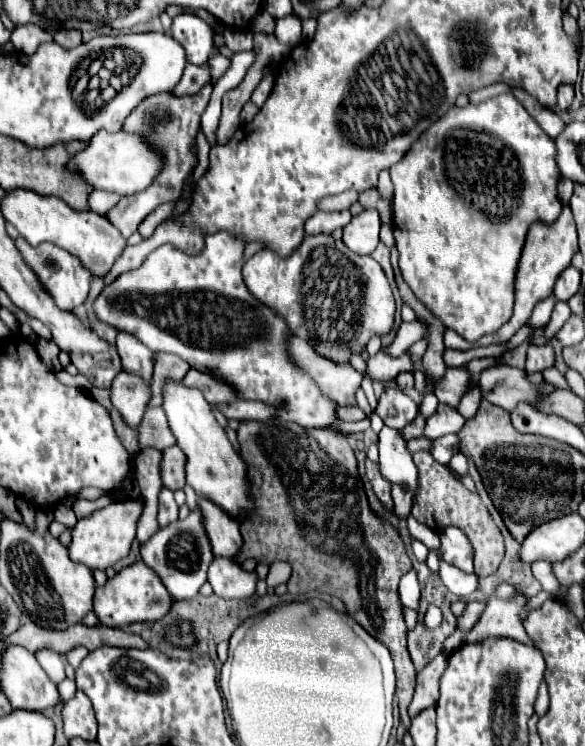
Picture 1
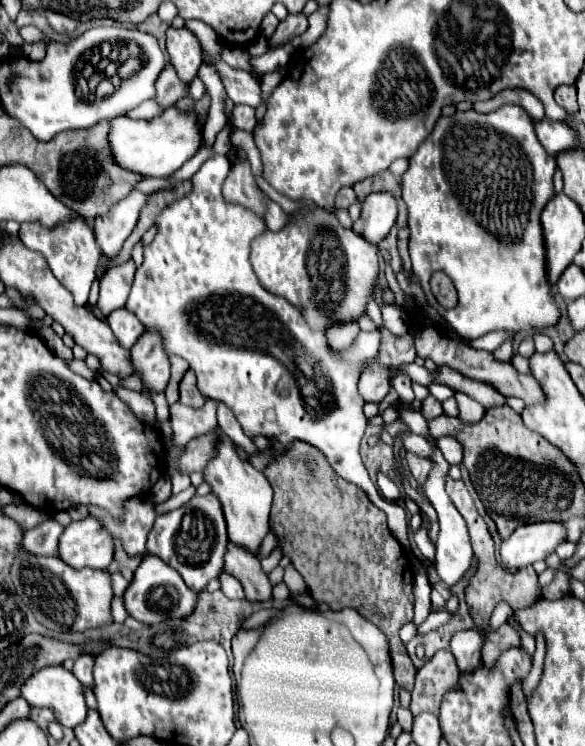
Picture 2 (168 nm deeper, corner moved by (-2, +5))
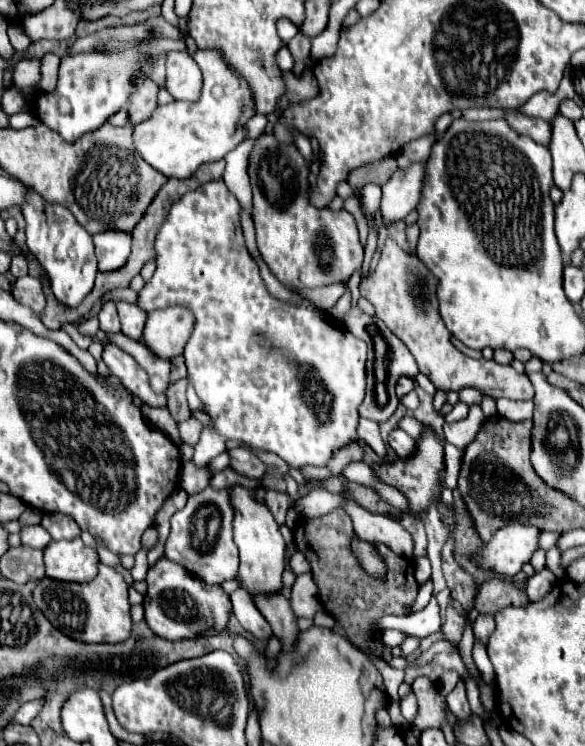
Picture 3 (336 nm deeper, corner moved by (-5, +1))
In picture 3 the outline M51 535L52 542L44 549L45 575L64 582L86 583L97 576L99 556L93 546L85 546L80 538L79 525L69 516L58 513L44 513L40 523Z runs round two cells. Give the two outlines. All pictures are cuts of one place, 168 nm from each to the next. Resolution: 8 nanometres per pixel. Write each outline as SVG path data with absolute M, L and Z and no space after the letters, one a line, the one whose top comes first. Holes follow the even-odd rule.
M44 513L40 523L51 535L52 540L72 540L82 533L79 525L69 516L58 513Z
M80 537L52 540L44 549L45 575L64 582L86 583L97 576L99 556L93 546L85 546Z

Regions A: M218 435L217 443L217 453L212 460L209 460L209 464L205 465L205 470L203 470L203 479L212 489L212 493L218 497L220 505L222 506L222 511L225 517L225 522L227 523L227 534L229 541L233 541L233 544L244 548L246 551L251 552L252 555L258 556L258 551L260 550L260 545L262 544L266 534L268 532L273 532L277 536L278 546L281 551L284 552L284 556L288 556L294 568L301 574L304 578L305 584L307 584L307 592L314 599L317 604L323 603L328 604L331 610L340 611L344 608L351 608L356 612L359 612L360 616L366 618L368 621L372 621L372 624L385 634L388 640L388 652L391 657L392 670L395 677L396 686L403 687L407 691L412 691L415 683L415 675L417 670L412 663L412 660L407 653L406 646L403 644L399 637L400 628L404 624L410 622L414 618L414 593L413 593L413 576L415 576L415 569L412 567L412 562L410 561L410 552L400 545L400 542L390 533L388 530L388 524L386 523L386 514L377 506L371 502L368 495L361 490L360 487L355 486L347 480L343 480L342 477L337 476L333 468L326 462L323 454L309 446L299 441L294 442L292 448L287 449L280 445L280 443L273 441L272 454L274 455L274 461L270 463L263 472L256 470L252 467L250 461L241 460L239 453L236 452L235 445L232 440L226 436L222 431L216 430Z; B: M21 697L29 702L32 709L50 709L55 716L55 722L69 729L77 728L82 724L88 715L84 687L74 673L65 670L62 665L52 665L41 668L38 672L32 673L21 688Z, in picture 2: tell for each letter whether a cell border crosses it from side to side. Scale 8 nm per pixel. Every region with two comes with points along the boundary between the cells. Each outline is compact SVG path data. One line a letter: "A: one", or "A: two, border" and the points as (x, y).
A: two, border (263, 472), (272, 491), (272, 502), (268, 514), (269, 529), (271, 531)
B: one

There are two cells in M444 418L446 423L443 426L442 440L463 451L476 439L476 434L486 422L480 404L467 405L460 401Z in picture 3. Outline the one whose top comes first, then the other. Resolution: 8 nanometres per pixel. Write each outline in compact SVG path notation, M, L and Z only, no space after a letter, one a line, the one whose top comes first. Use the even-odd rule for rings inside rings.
M459 401L455 406L453 406L452 410L448 414L445 414L445 422L455 423L457 421L461 421L463 418L467 417L468 412L469 405Z
M480 404L469 405L467 417L455 423L445 423L443 426L444 443L457 446L459 450L465 450L476 439L476 434L486 422L485 413Z

